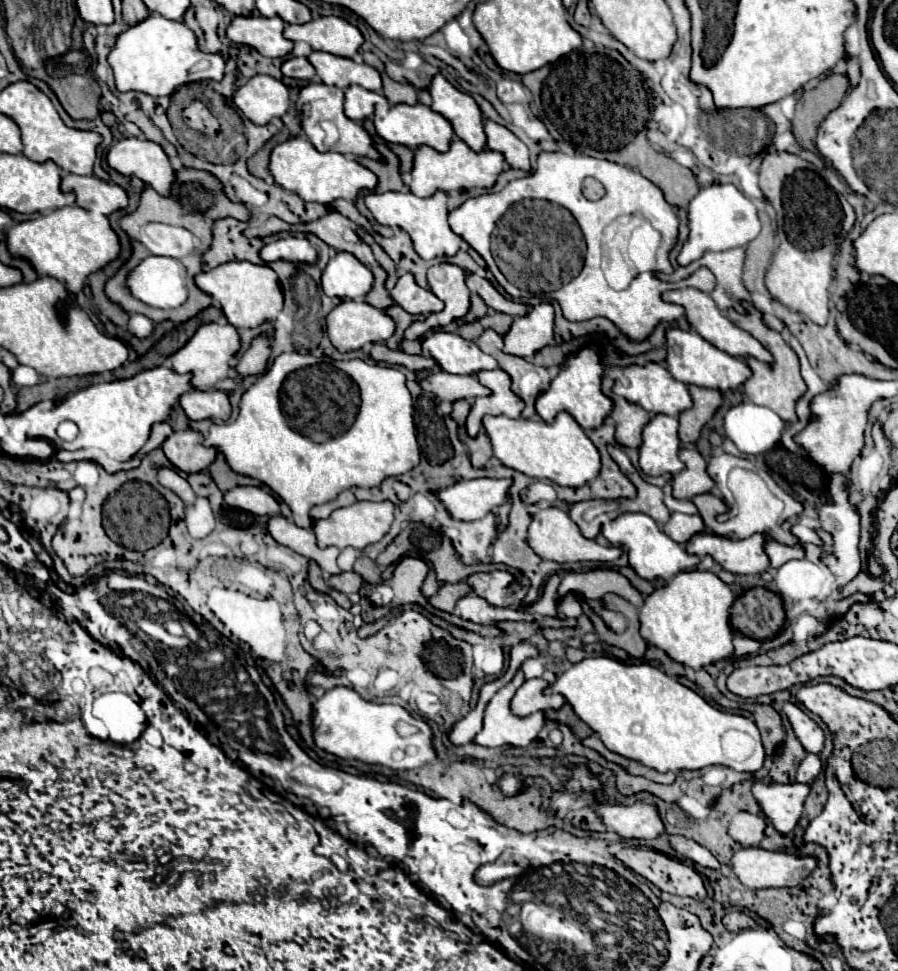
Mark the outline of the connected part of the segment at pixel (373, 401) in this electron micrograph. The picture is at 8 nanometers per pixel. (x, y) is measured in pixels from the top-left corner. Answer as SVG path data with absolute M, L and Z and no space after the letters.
M296 352L280 354L266 368L266 372L258 376L258 380L242 394L240 412L238 412L236 422L232 422L232 424L212 424L210 426L210 434L204 440L204 446L218 448L226 456L226 462L230 464L230 468L234 472L250 476L250 478L256 478L256 480L264 482L270 490L274 490L290 506L292 520L298 526L302 526L302 528L310 528L312 526L310 514L308 514L312 506L318 506L318 504L334 500L346 488L354 488L354 486L374 488L374 486L380 486L380 482L384 478L388 478L388 476L400 476L400 474L410 472L420 462L422 456L416 437L416 428L414 428L414 402L412 402L412 396L410 396L410 392L406 388L406 376L397 367L387 366L384 363L376 363L372 360L368 363L360 359L342 360L342 362L324 362L324 360L318 360L318 358L310 356L310 354L302 356L302 354L296 354Z

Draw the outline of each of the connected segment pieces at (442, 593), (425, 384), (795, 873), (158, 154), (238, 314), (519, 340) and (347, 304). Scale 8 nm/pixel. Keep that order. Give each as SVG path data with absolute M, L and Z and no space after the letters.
M460 582L460 584L442 584L438 594L430 598L430 604L438 610L444 610L444 612L454 612L454 606L456 602L470 594L472 592L472 586L468 586L466 582Z
M436 372L422 380L422 390L436 394L440 400L456 402L478 396L488 396L490 390L478 382L476 376L454 376L448 372Z
M742 848L732 858L732 870L746 888L792 888L798 886L814 868L818 860L814 856L804 856L786 850L764 850L764 848Z
M120 140L110 148L108 164L124 176L138 176L146 186L154 188L162 196L170 196L172 184L176 182L176 174L166 152L150 140Z
M248 260L224 262L212 270L198 274L198 288L210 294L224 310L228 322L236 328L256 328L270 322L282 310L282 290L278 274L266 264L252 264Z
M548 302L534 306L526 316L514 318L512 328L504 336L504 352L532 360L532 356L552 344L554 308Z
M344 300L326 316L326 332L344 354L360 350L368 342L386 342L394 334L394 320L366 302Z

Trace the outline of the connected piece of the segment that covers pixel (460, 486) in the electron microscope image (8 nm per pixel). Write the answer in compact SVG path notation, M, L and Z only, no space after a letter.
M476 478L476 480L458 480L456 484L438 492L442 504L448 508L456 520L480 520L494 506L500 506L508 498L508 488L512 480L494 480L494 478Z

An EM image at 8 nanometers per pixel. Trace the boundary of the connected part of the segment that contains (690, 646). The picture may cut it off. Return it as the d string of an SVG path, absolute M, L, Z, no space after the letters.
M692 570L692 572L680 572L678 576L674 576L672 582L668 582L662 588L656 588L642 604L640 608L640 636L648 642L658 646L660 650L664 650L674 662L682 664L682 666L690 666L694 670L700 670L712 662L724 660L730 654L734 654L734 646L732 646L732 638L738 634L732 628L730 622L730 608L736 602L736 594L730 588L730 584L726 584L724 580L720 580L714 572L710 570Z

